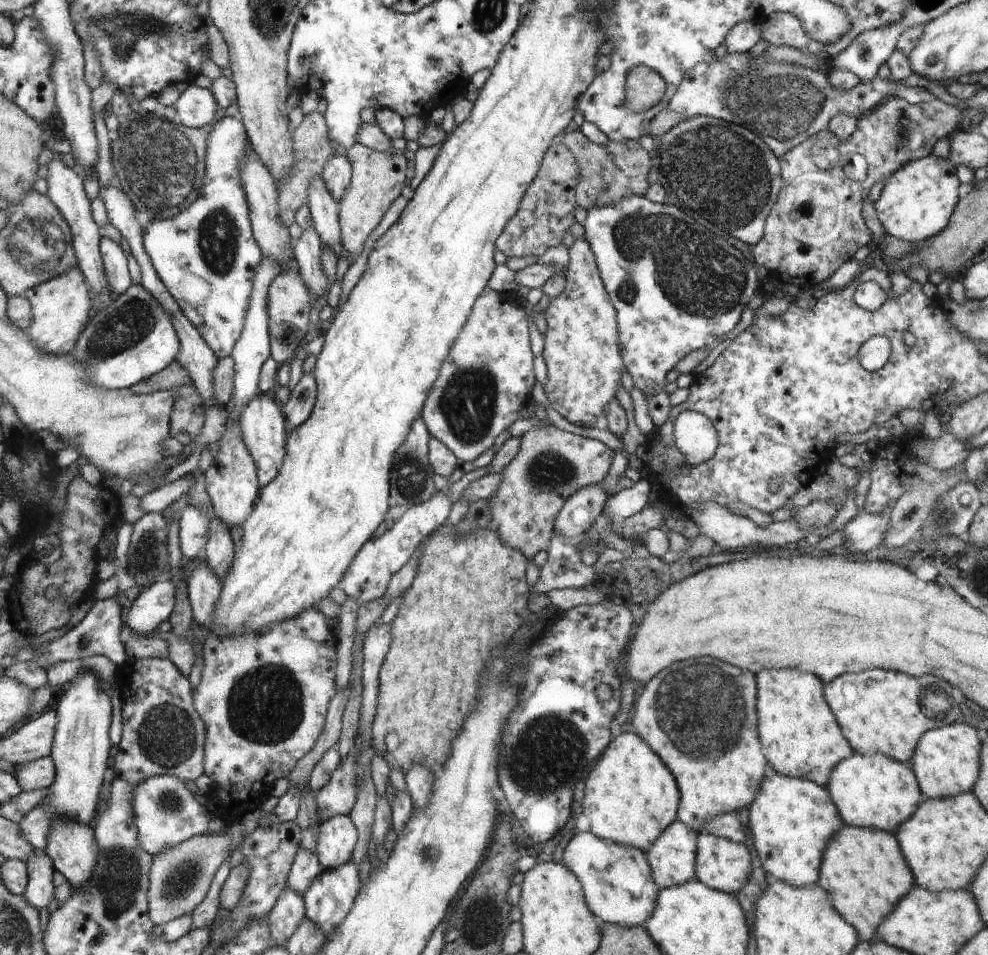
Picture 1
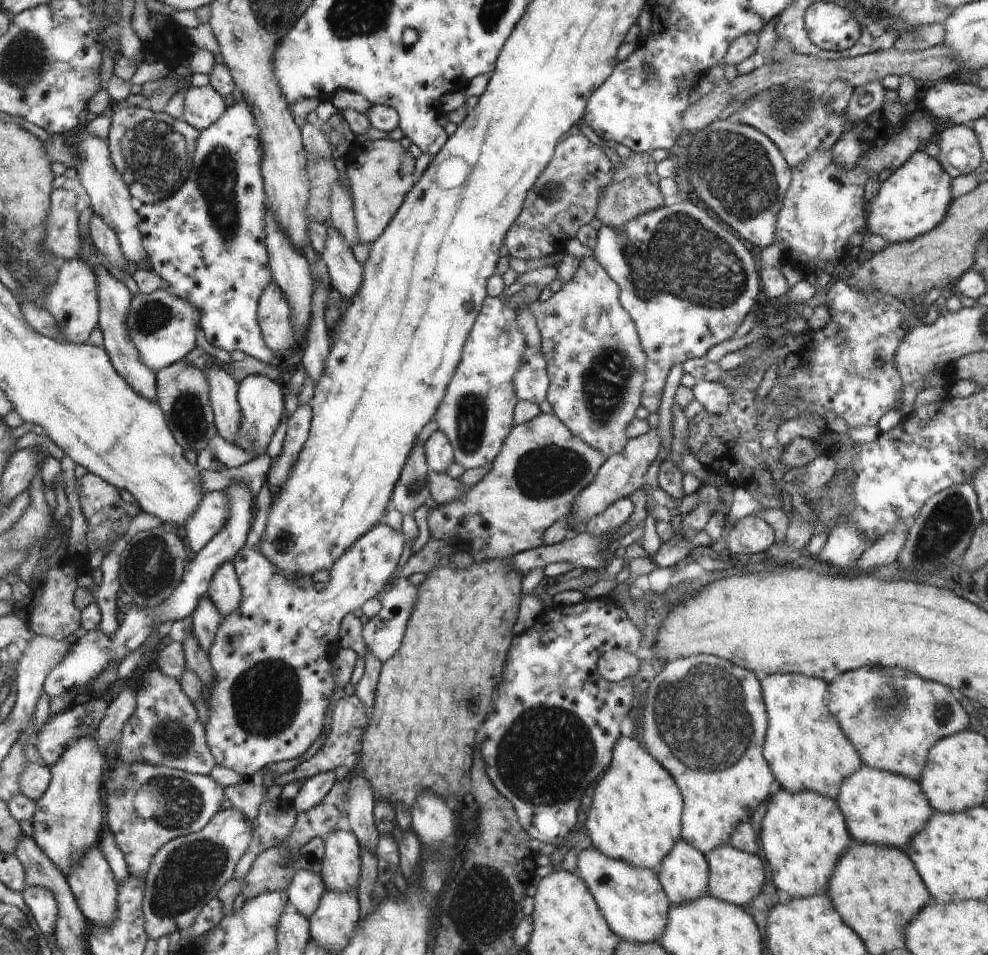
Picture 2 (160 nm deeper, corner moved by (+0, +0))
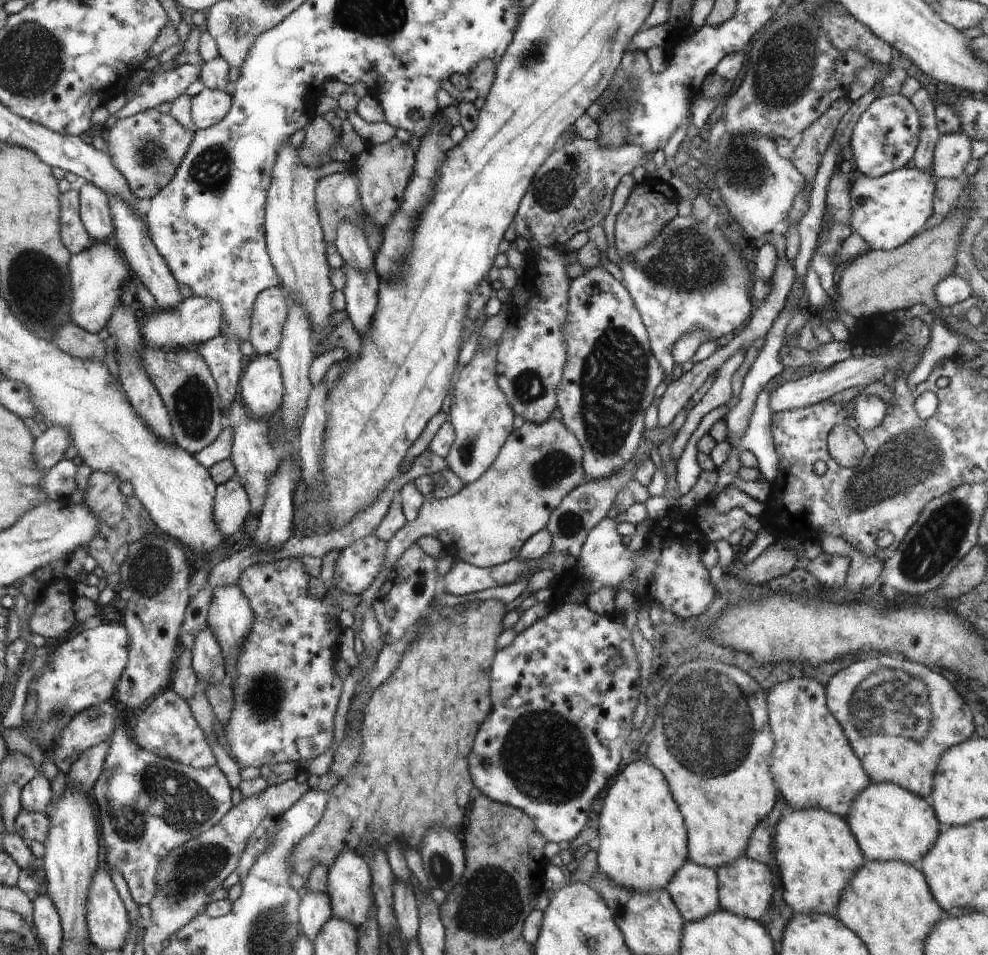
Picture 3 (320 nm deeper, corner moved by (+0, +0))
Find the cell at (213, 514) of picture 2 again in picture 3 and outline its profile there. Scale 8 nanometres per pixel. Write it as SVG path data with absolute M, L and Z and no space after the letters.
M236 478L219 484L216 494L214 504L216 524L228 538L243 529L246 516L252 512L250 494Z

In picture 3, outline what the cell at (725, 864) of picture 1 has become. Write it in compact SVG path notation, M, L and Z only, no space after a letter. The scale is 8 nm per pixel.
M740 857L730 864L716 870L719 888L720 908L739 917L761 922L761 918L769 911L774 892L772 873L767 864Z

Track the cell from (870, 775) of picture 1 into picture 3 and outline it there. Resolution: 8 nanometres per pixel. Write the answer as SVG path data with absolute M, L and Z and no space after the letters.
M873 783L868 785L856 797L845 819L866 860L902 861L911 864L920 872L922 870L921 860L931 851L943 827L936 818L936 813L929 799L922 798L920 795L903 789L894 783Z

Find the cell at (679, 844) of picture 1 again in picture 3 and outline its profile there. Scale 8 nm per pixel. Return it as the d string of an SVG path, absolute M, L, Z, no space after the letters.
M690 860L672 877L666 890L686 923L701 921L721 909L716 871Z

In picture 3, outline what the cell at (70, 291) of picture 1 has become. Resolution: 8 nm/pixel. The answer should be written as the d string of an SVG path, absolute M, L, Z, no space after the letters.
M113 239L95 242L87 251L75 254L70 260L73 302L71 320L80 328L98 334L115 314L120 306L122 286L130 278L132 268L122 258L120 248Z

